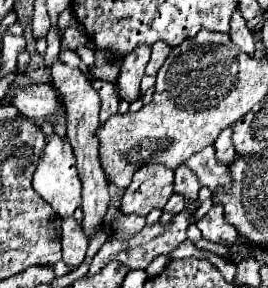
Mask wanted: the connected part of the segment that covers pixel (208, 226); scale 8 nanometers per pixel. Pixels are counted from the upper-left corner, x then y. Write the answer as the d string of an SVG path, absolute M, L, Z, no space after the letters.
M215 203L209 213L197 221L199 231L203 233L203 239L213 241L213 243L221 243L221 245L231 245L233 241L239 239L239 233L233 225L229 225L223 217L223 205Z

